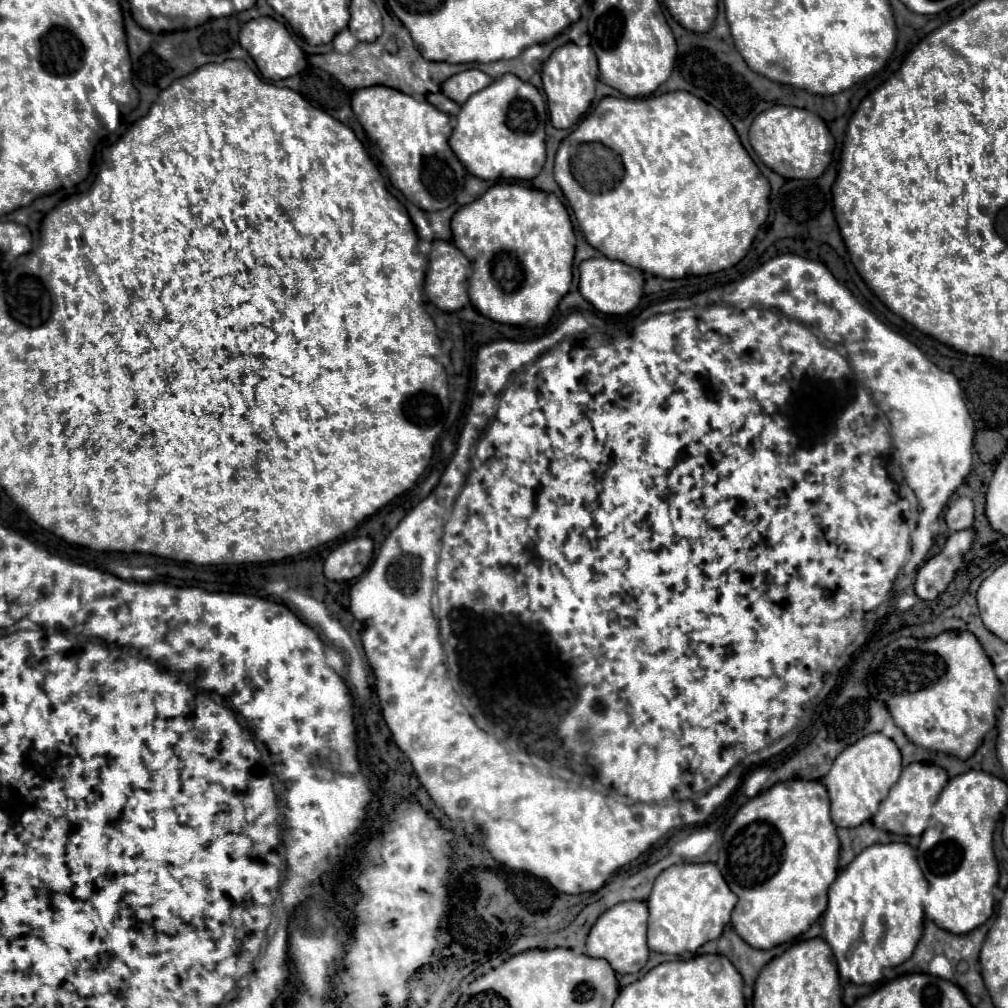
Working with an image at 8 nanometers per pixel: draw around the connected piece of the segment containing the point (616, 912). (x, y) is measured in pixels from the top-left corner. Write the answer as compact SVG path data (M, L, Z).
M628 901L618 903L598 917L590 935L586 939L586 955L606 959L616 973L638 973L648 961L648 945L646 945L646 921L648 907L644 901Z

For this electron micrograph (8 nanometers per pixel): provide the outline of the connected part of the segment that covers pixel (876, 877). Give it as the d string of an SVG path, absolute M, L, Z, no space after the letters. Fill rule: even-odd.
M888 843L866 847L844 871L838 873L836 881L828 889L828 909L822 915L822 937L834 951L840 978L850 979L856 985L876 983L882 979L882 971L904 963L920 935L924 921L922 897L928 893L928 881L924 879L914 851L906 843Z

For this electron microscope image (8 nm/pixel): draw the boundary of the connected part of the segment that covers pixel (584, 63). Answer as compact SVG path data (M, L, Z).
M566 43L558 47L548 61L542 65L542 83L548 99L548 111L552 125L558 129L568 129L580 121L580 117L590 109L594 99L594 85L598 79L596 55L590 47L578 47L576 43Z

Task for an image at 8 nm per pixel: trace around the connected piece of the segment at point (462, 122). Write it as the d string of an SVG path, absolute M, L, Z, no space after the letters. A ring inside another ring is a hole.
M512 73L474 93L456 115L456 127L448 143L470 175L486 181L534 179L546 161L546 103L540 91Z

